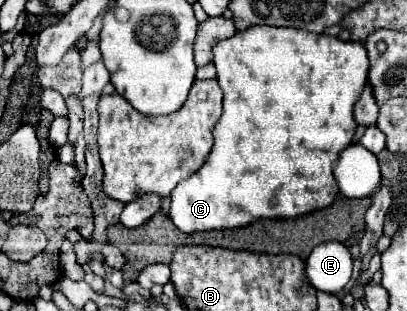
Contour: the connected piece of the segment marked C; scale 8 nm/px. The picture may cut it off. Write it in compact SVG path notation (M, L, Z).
M259 25L223 39L213 47L213 53L217 81L223 89L223 115L213 129L215 145L207 161L195 175L181 181L169 197L173 225L183 233L223 231L247 227L261 219L295 219L329 207L339 193L333 165L339 153L353 143L357 129L353 105L369 71L365 45L303 29Z

